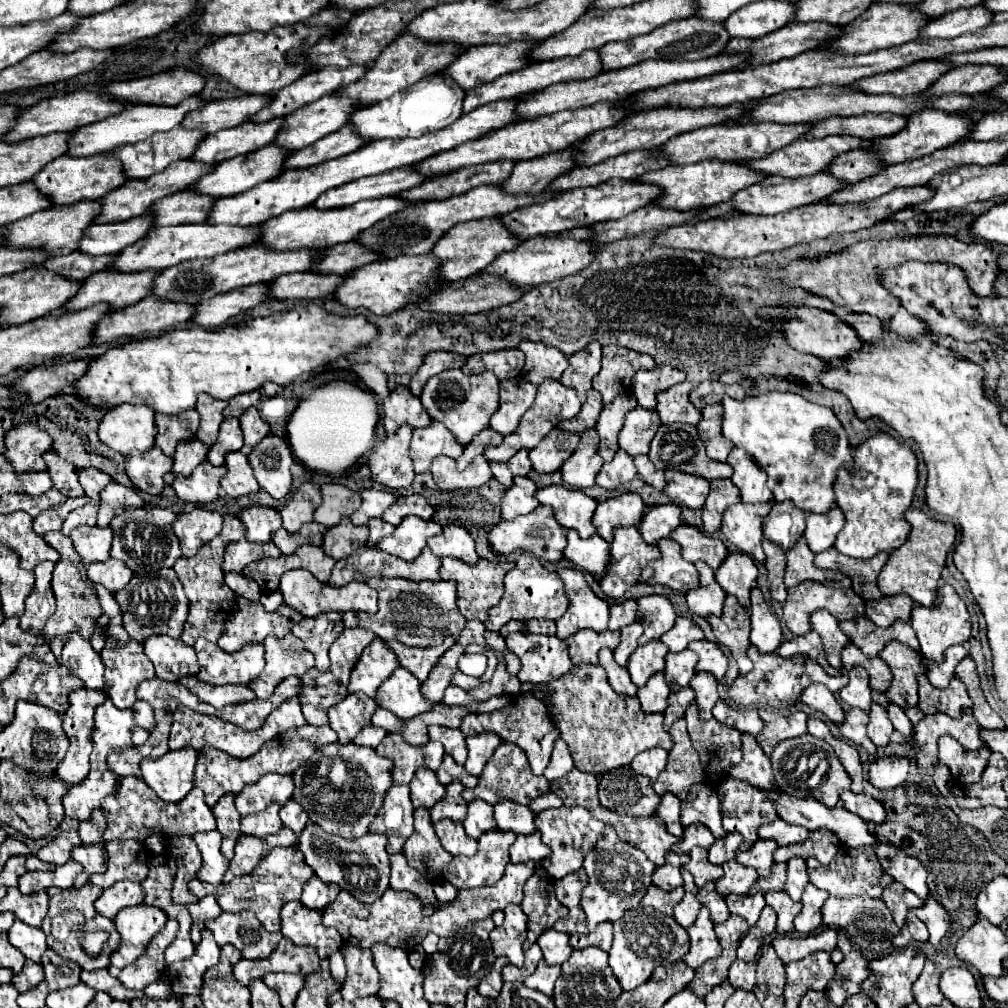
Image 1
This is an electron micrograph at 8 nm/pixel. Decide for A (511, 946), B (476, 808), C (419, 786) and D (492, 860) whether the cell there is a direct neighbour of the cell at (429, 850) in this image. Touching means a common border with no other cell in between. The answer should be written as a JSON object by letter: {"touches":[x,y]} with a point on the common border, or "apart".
{"A":"apart","B":"apart","C":{"touches":[423,806]},"D":{"touches":[446,867]}}

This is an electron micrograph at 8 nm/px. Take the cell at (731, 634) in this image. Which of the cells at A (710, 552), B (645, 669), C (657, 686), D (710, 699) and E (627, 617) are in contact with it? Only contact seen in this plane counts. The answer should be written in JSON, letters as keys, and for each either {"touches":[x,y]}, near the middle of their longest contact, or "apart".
{"A":"apart","B":"apart","C":"apart","D":"apart","E":"apart"}

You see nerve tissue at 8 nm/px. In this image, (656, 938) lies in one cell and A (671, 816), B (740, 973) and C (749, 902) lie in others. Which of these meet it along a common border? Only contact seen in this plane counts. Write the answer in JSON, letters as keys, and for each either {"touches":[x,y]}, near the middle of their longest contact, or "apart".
{"A":"apart","B":"apart","C":"apart"}

